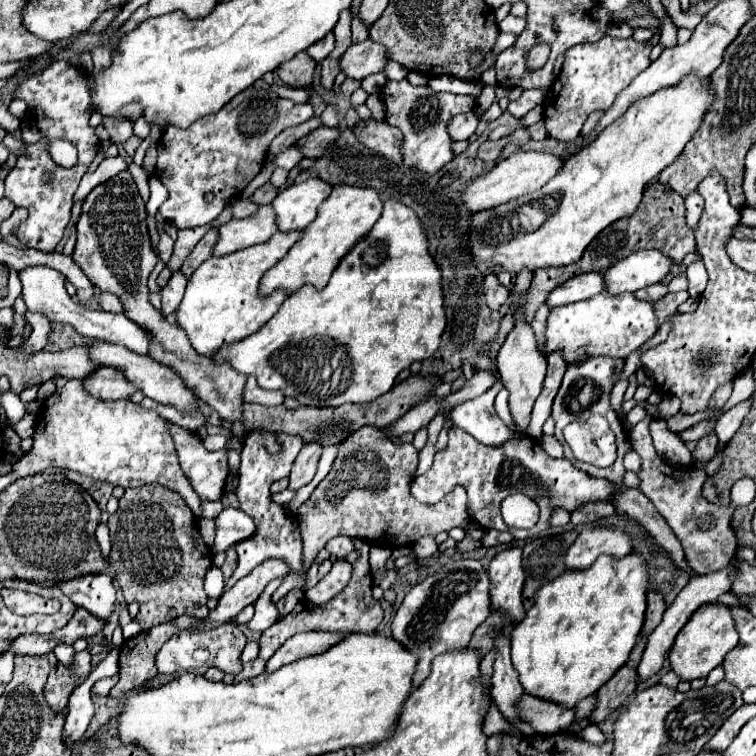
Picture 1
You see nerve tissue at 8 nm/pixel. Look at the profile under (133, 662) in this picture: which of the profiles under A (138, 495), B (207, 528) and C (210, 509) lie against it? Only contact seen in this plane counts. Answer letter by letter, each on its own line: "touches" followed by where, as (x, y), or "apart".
A: touches (157, 623)
B: apart
C: apart

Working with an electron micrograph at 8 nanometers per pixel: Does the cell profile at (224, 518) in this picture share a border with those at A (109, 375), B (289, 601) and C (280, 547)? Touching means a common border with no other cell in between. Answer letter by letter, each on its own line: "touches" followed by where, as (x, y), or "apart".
A: apart
B: apart
C: touches (252, 521)

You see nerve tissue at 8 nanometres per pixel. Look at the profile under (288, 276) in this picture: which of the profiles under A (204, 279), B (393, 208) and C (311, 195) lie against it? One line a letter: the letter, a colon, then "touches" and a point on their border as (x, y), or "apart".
A: touches (275, 265)
B: touches (341, 259)
C: touches (319, 209)

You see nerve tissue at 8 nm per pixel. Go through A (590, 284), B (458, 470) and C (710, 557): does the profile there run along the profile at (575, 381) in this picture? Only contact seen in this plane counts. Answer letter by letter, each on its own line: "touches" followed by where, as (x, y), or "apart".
A: apart
B: touches (586, 472)
C: touches (629, 439)

